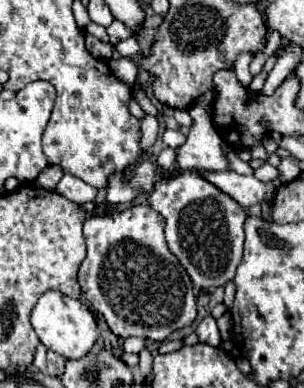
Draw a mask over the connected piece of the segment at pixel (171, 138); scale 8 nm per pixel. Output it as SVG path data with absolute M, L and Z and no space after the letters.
M164 130L164 134L162 134L162 140L164 140L164 144L166 146L170 146L170 148L176 148L176 146L180 146L180 144L184 144L184 140L186 140L186 136L182 134L182 132L178 132L178 130Z

